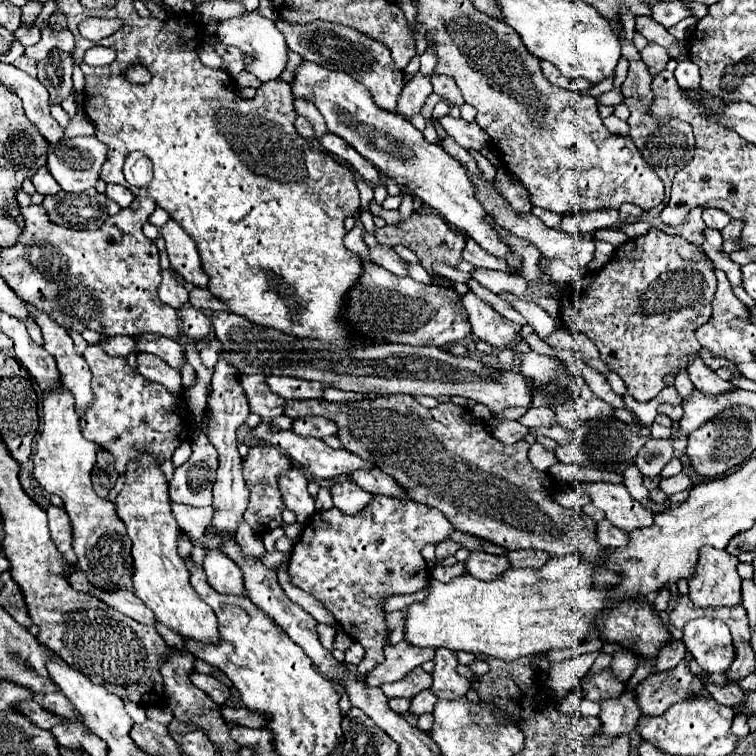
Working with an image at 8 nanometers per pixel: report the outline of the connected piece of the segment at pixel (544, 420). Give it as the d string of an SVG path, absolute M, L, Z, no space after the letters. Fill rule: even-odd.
M528 408L528 412L518 418L518 422L528 426L528 428L556 426L556 418L554 418L554 412L550 408Z

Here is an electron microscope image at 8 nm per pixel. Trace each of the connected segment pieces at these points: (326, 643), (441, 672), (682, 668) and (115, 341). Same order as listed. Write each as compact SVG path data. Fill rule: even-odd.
M322 623L317 624L316 630L318 632L320 642L324 648L332 651L334 649L333 642L337 631L332 626L328 626L327 624Z
M436 648L436 656L434 656L434 684L432 684L432 692L438 698L446 698L446 700L454 700L454 698L462 698L466 696L466 692L470 690L470 680L466 680L464 676L460 676L456 672L458 666L458 658L454 652L448 652L446 648Z
M684 660L672 670L648 676L636 688L638 688L636 692L640 700L640 710L650 716L662 714L674 702L682 702L690 696L710 698L710 694L702 688L700 680L696 680L696 676L690 672Z
M110 336L102 344L102 350L108 356L122 356L122 358L126 358L130 352L136 350L136 342L130 336Z

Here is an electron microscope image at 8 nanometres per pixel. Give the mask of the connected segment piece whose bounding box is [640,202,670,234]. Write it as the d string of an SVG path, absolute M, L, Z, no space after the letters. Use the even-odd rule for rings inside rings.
M664 202L658 206L658 208L652 208L652 210L648 210L648 212L642 212L642 216L640 216L640 220L642 222L648 222L650 226L654 226L654 228L660 228L662 232L670 232L670 226L666 226L662 220L660 220L660 212L662 212L662 208L664 208Z

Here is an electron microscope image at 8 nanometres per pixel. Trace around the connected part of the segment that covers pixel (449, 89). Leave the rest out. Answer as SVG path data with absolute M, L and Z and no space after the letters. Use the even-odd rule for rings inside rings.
M432 74L430 82L432 82L432 86L434 86L434 92L436 92L438 96L442 96L444 100L448 100L450 104L456 104L456 106L462 106L462 104L464 104L464 98L462 98L460 88L458 88L456 82L450 80L448 76Z

